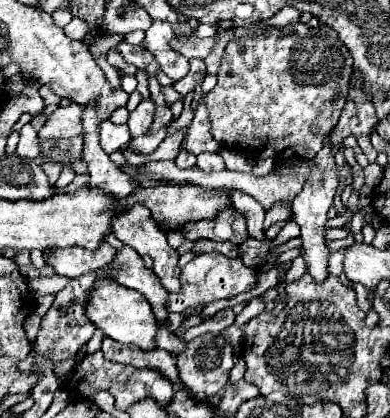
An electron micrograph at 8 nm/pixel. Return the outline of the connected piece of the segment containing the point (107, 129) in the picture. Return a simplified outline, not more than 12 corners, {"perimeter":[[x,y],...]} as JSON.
{"perimeter":[[101,124],[101,148],[111,154],[131,140],[127,126]]}

